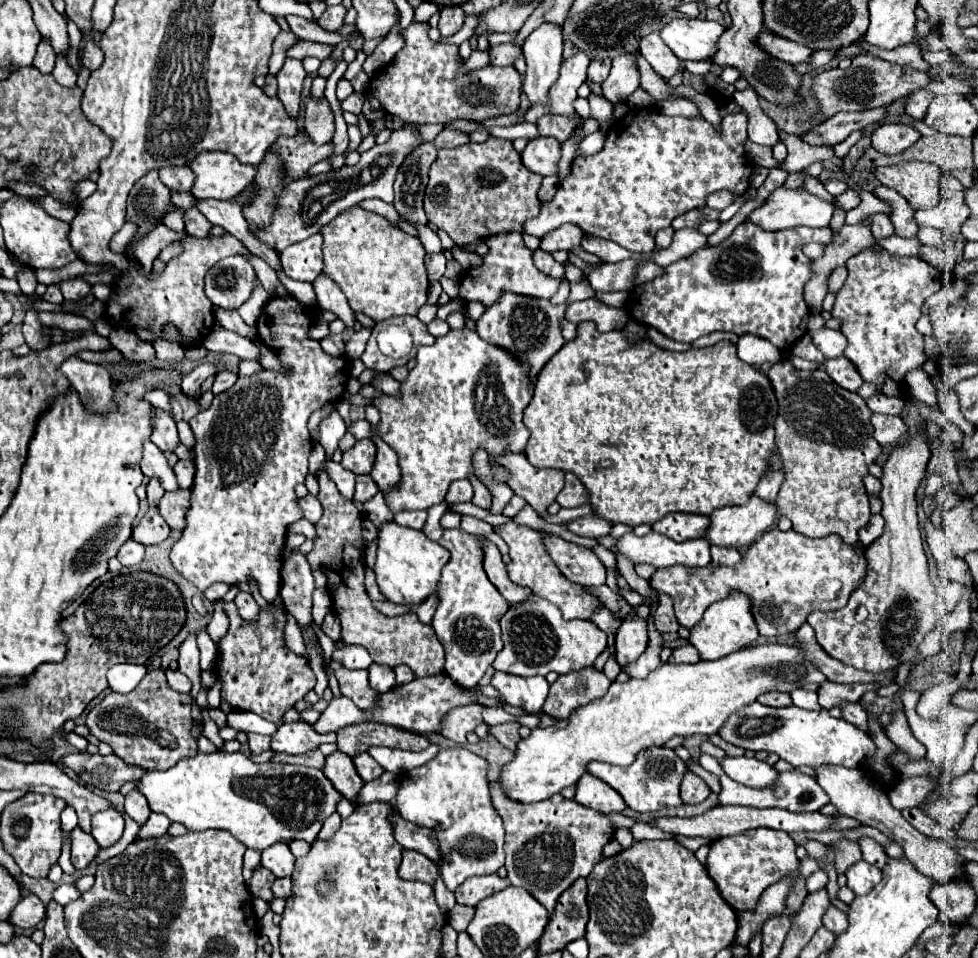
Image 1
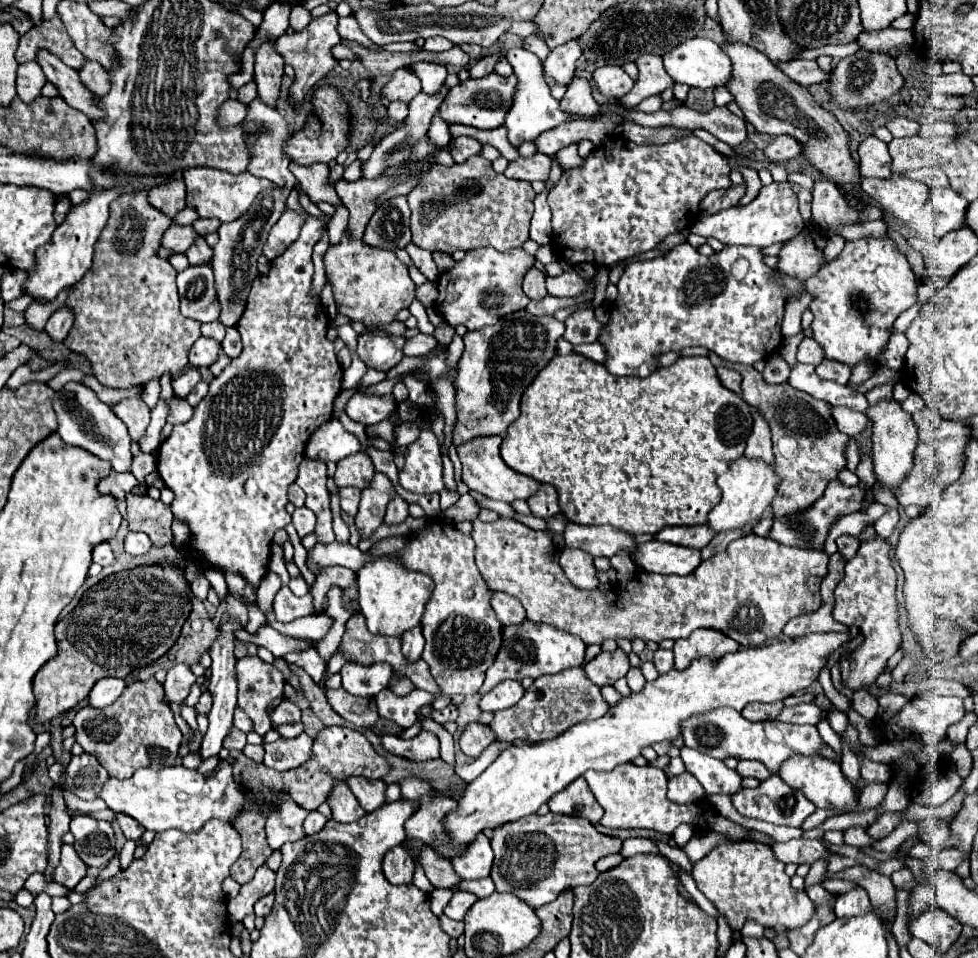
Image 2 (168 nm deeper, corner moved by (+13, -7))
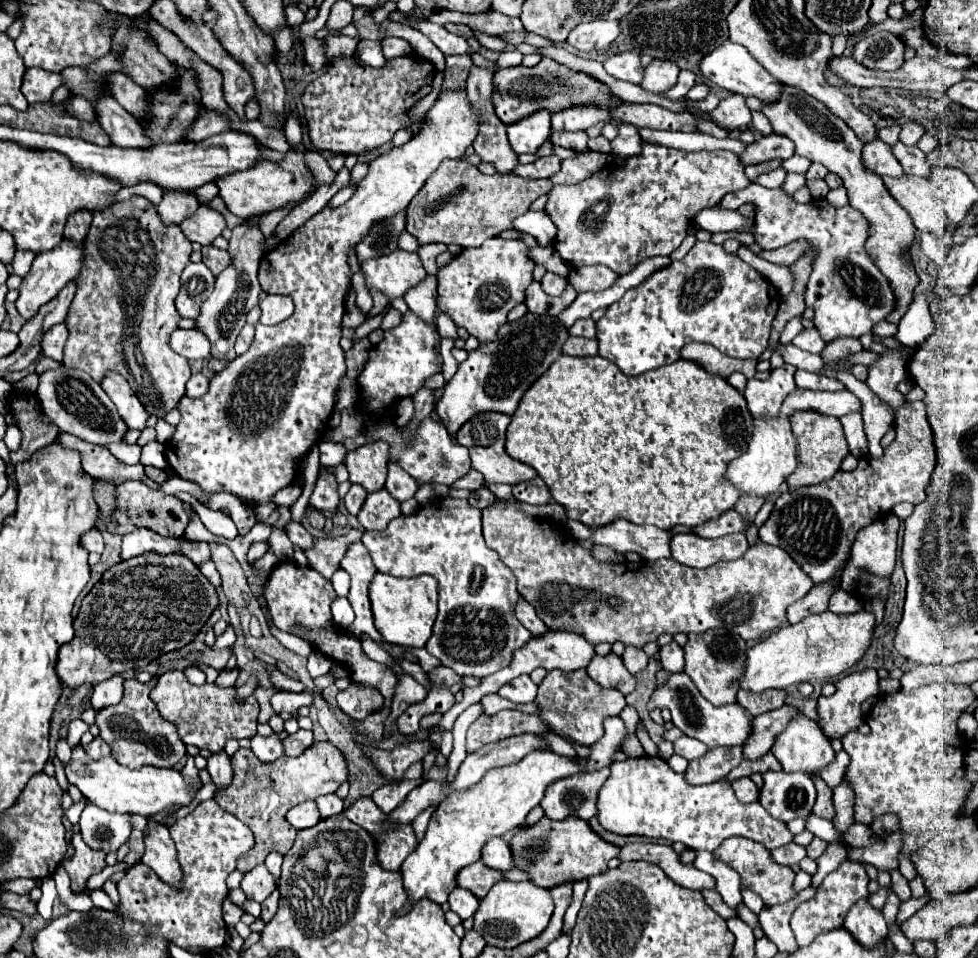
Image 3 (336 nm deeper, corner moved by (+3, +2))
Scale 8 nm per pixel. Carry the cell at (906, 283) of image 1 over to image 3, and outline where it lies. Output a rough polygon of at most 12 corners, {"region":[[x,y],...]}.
{"region":[[755,182],[721,206],[757,206],[763,250],[819,250],[805,304],[825,342],[871,334],[897,308],[865,250],[869,222],[825,198]]}

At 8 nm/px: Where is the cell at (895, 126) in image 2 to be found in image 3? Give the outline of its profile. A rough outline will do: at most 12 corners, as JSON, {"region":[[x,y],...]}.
{"region":[[919,122],[901,126],[899,140],[915,146],[925,128]]}

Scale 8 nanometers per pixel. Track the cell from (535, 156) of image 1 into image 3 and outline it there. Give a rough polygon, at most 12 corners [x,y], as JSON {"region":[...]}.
{"region":[[555,154],[519,164],[513,172],[523,178],[549,178],[559,170]]}

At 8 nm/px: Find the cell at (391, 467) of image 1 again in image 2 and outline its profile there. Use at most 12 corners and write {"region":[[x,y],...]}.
{"region":[[375,473],[361,493],[355,525],[361,537],[383,523],[395,487]]}

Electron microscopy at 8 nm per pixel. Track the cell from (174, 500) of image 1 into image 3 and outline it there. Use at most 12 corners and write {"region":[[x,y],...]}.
{"region":[[129,480],[117,486],[107,530],[149,528],[181,538],[189,520],[179,498]]}

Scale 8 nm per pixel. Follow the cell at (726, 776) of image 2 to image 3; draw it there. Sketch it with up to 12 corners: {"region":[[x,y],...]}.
{"region":[[683,736],[675,752],[687,760],[705,756],[709,748],[697,738]]}

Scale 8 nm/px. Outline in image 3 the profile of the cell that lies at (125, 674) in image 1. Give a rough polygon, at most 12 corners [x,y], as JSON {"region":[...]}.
{"region":[[121,674],[93,686],[91,706],[117,704],[123,696]]}

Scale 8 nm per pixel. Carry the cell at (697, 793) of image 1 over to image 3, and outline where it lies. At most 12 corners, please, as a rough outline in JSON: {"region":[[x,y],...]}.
{"region":[[743,746],[710,749],[689,762],[691,786],[723,780],[743,760]]}

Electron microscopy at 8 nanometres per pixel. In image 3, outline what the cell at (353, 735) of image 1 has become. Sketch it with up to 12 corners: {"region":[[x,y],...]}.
{"region":[[331,742],[297,758],[231,756],[221,808],[255,834],[237,870],[285,854],[289,808],[335,792],[351,776]]}

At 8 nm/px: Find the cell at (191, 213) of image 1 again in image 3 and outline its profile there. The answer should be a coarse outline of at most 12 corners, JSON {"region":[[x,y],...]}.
{"region":[[203,246],[203,262],[215,276],[229,266],[227,250]]}

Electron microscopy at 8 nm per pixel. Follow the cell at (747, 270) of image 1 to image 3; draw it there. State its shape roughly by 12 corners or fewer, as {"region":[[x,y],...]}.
{"region":[[695,242],[597,322],[627,376],[689,342],[757,360],[781,296]]}

